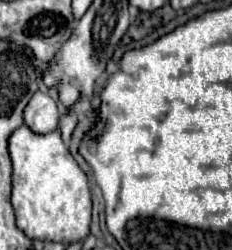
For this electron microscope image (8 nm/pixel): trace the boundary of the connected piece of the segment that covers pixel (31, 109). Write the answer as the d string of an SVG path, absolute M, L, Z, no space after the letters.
M36 91L34 97L30 99L30 103L24 109L24 123L34 131L34 133L50 133L58 129L58 121L60 121L60 109L58 103L42 93Z

